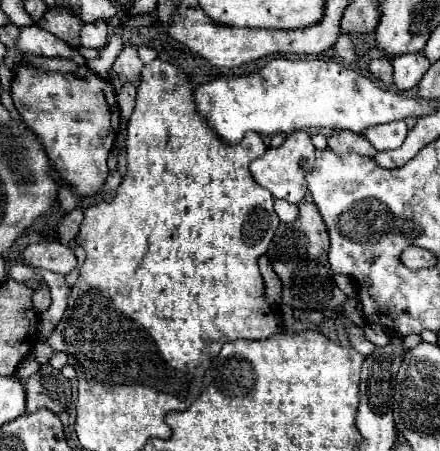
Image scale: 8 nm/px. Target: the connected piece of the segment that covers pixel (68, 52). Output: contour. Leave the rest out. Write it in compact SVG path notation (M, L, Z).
M37 24L19 28L19 38L17 38L17 50L21 54L35 54L35 56L63 56L63 58L73 58L79 64L85 64L85 58L71 46L67 46L63 40L53 36L51 32L39 28Z

